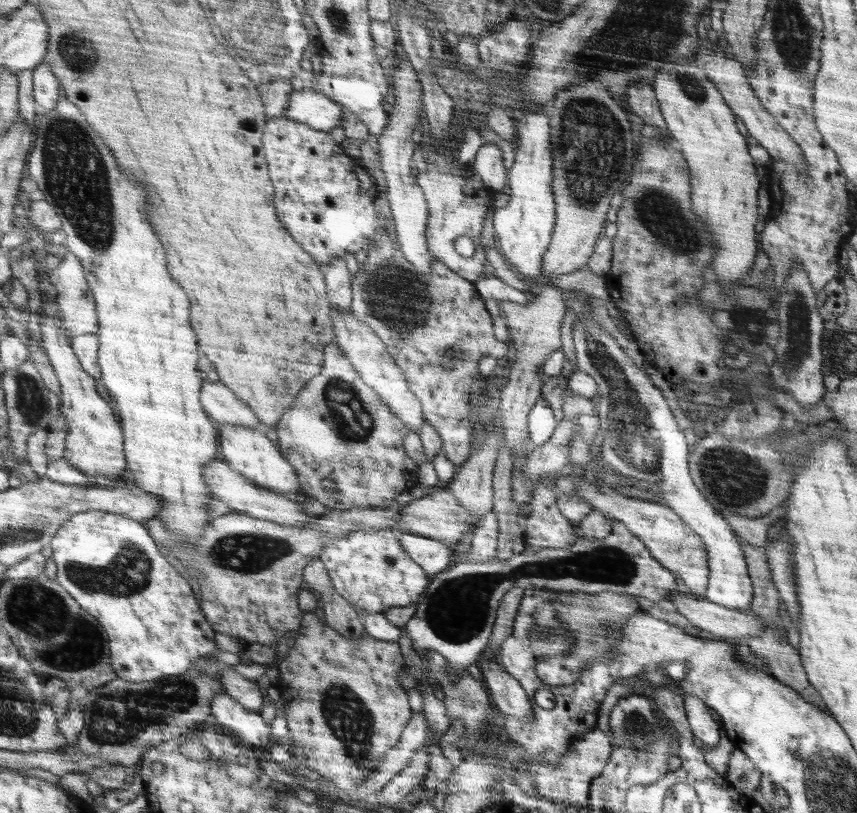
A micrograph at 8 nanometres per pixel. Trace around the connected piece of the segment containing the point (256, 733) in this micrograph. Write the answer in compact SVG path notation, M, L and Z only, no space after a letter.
M224 692L212 702L212 712L218 724L242 741L244 745L263 748L272 739L271 726L262 716L240 704L233 696Z

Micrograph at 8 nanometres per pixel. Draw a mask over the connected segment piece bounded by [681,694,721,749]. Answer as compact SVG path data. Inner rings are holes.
M685 694L681 700L693 736L698 737L705 748L716 748L720 742L721 729L710 714L709 707L698 696L692 694Z

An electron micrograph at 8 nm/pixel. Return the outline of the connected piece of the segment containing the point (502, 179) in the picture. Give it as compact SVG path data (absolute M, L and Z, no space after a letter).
M484 144L478 150L473 168L483 186L492 192L503 192L506 186L506 168L502 166L500 148L494 144Z

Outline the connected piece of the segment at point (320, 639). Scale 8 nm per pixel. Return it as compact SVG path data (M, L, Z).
M319 612L304 613L297 635L288 655L276 665L280 676L274 685L280 692L280 705L292 735L291 746L304 749L308 774L322 774L350 794L378 768L384 752L398 744L410 723L408 696L399 680L404 670L402 652L394 640L378 640L370 635L362 635L360 639L344 637L326 624Z

